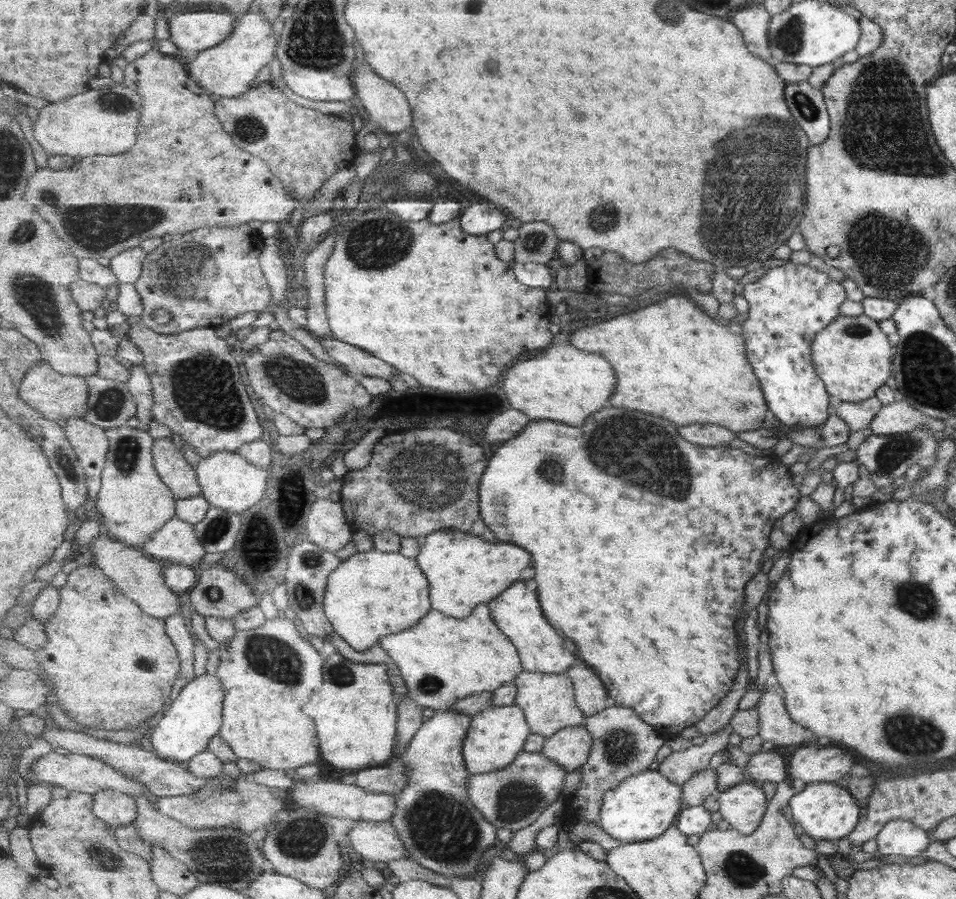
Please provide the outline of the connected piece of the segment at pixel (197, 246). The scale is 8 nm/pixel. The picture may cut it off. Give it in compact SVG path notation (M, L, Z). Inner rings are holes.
M249 223L238 227L203 227L174 235L159 249L148 253L144 260L142 276L134 285L144 304L139 320L159 334L168 335L209 326L216 328L245 312L270 310L271 284L260 263L262 250L267 245L264 240ZM159 308L170 314L168 323L153 320L153 312Z

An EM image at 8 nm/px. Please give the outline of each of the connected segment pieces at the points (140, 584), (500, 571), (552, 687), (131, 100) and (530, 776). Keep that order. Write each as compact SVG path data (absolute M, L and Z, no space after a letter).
M99 535L92 542L91 548L96 566L103 570L127 598L139 604L147 614L154 618L167 619L179 612L179 595L166 583L161 562L154 561L144 551L130 547L109 535Z
M441 529L422 540L421 554L416 558L430 579L433 608L455 618L469 618L479 604L489 603L503 590L513 586L525 568L531 566L531 554L513 544L491 544L474 534L457 529Z
M523 671L514 681L518 694L516 704L526 714L527 722L533 733L539 733L549 738L559 730L571 726L584 725L586 714L579 708L575 698L573 680L567 674L545 674Z
M127 87L127 110L125 112L109 110L103 104L103 90L90 88L83 94L44 106L40 110L39 118L33 124L33 136L48 156L67 154L75 158L89 158L96 155L121 158L121 155L130 152L137 143L137 136L140 133L140 126L142 126L143 103L144 98L136 90Z
M542 753L519 754L519 757L505 769L493 773L470 775L470 797L475 806L497 828L515 832L531 826L541 812L545 812L563 792L567 771Z

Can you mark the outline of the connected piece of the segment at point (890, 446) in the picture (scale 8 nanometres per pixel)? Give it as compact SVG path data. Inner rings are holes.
M913 429L899 434L876 435L871 433L862 440L856 448L856 460L868 470L869 473L879 476L888 476L891 479L904 476L905 470L911 464L925 468L932 464L938 447L937 436L925 429Z

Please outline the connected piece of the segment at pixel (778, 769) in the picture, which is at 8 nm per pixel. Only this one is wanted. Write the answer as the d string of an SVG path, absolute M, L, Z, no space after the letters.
M771 750L768 752L759 751L749 756L749 761L744 767L744 772L749 781L758 780L762 783L778 783L779 781L788 780L786 770L786 755L777 755Z

